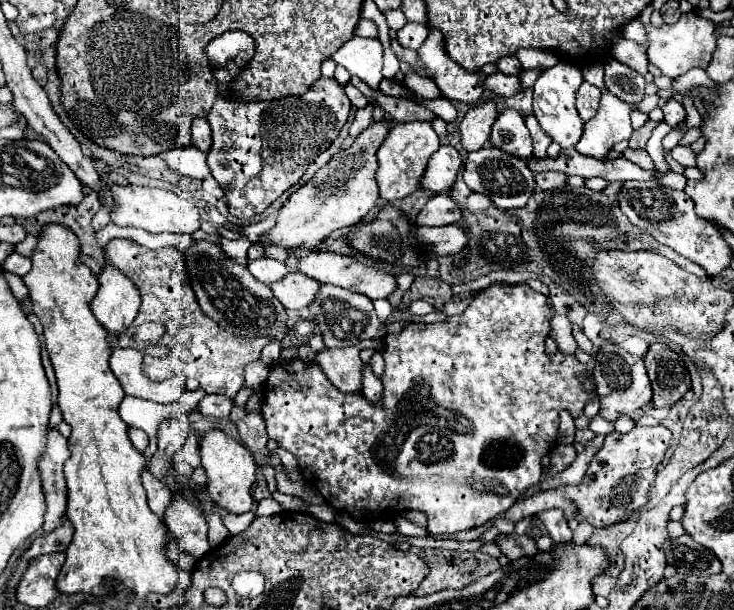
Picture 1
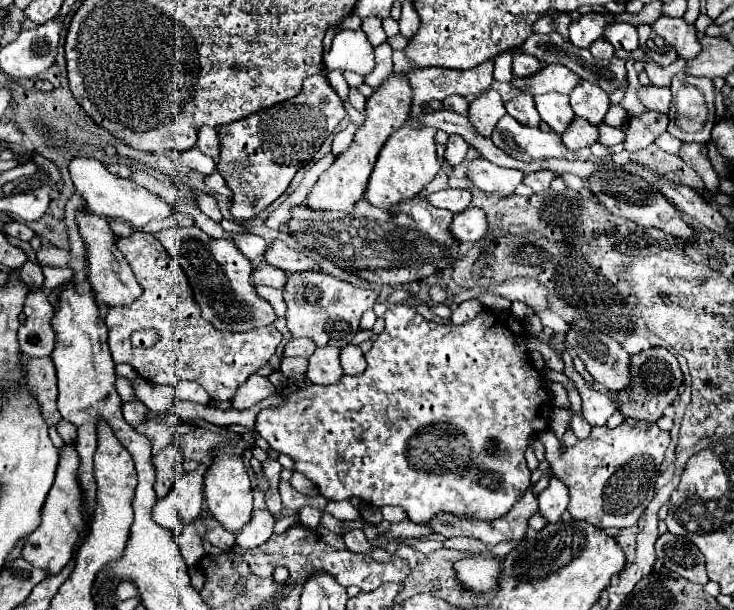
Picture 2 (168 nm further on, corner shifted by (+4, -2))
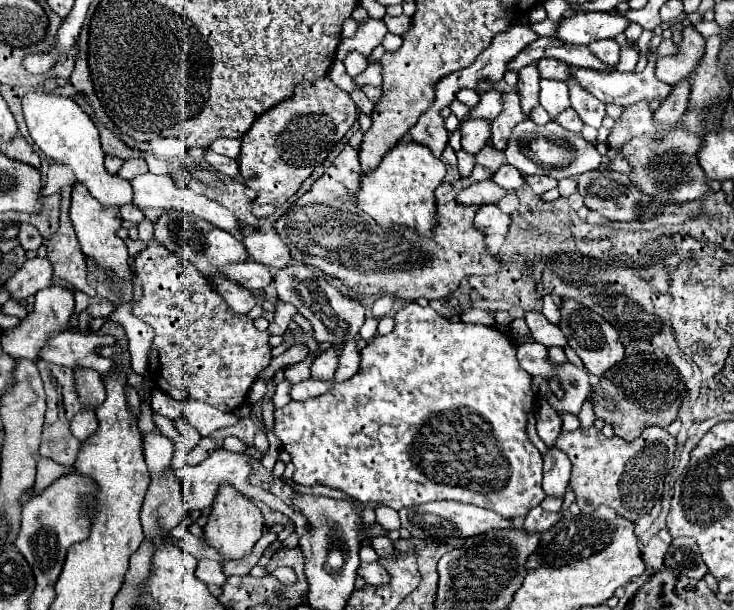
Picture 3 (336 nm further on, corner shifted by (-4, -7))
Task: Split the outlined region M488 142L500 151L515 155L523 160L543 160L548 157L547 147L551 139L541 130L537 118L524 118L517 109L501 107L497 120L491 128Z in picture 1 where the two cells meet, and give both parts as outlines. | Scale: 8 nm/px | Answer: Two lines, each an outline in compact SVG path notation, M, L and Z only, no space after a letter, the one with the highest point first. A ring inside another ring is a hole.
M505 106L499 109L488 142L492 147L523 160L533 157L531 134L524 122L524 116L517 109L507 109Z
M529 115L524 118L524 122L529 129L533 144L533 158L543 160L548 157L547 147L551 145L551 139L541 130L537 118L534 115Z

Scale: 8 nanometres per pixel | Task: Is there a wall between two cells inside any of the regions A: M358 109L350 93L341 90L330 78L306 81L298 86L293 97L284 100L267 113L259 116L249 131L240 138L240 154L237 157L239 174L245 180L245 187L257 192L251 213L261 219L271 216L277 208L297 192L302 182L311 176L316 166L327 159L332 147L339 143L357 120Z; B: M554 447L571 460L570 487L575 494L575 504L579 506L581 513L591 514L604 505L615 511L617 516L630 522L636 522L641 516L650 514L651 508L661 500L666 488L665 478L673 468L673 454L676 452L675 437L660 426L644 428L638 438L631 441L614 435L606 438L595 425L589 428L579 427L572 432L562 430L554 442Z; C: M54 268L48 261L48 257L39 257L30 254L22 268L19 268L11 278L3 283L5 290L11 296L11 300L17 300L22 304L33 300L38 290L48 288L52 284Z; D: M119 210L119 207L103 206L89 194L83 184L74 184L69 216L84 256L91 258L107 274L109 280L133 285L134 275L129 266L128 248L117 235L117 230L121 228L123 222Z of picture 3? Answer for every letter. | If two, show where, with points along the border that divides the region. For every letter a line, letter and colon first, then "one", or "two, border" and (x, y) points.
A: one
B: one
C: one
D: one

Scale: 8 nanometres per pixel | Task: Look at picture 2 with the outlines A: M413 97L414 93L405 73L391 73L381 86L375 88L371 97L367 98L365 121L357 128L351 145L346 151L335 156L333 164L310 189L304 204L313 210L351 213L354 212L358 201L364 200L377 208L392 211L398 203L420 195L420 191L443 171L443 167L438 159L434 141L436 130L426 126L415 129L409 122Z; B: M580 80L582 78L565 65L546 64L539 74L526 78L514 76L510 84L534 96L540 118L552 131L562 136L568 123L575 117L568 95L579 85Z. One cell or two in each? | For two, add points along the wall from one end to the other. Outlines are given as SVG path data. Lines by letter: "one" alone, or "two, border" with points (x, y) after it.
A: two, border (408, 121), (395, 130), (380, 148), (364, 189), (364, 199)
B: two, border (533, 95), (549, 91), (567, 95)

